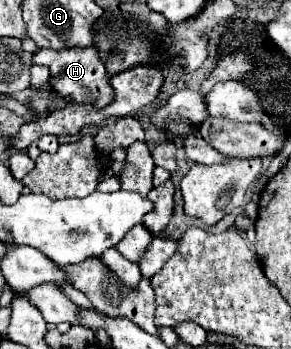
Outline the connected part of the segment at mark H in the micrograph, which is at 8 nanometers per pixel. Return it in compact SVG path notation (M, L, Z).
M94 47L64 49L64 51L40 49L34 55L34 63L46 65L50 69L50 83L54 85L54 91L60 93L64 99L104 109L114 97L114 91L110 89L110 77L106 77L106 67L102 65L102 61L98 61L98 51Z

